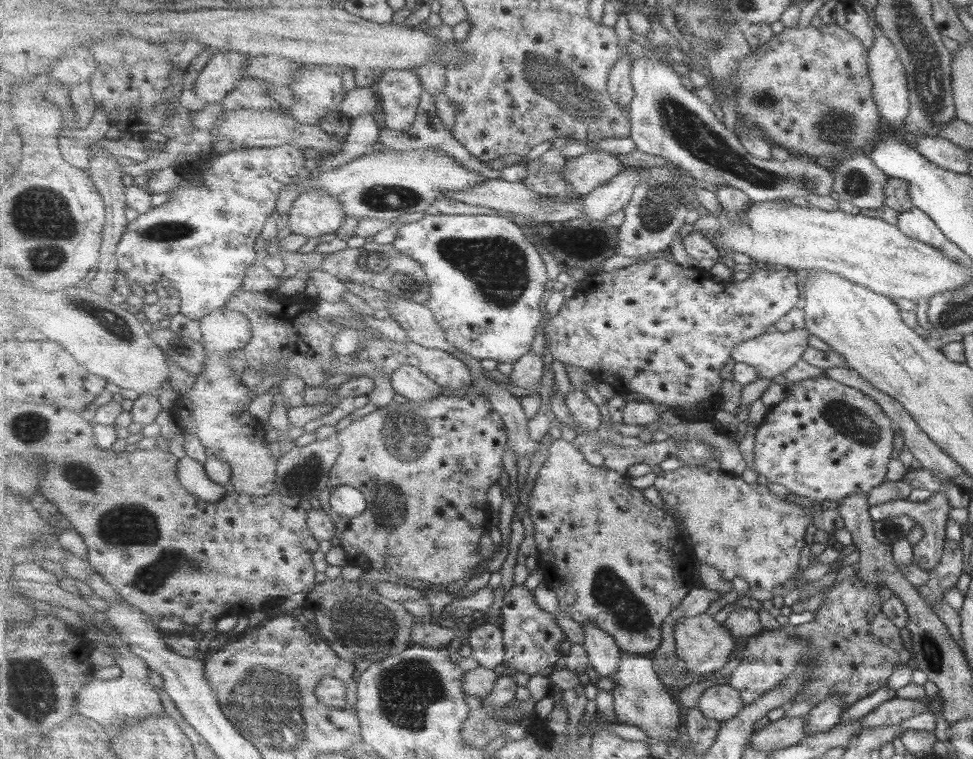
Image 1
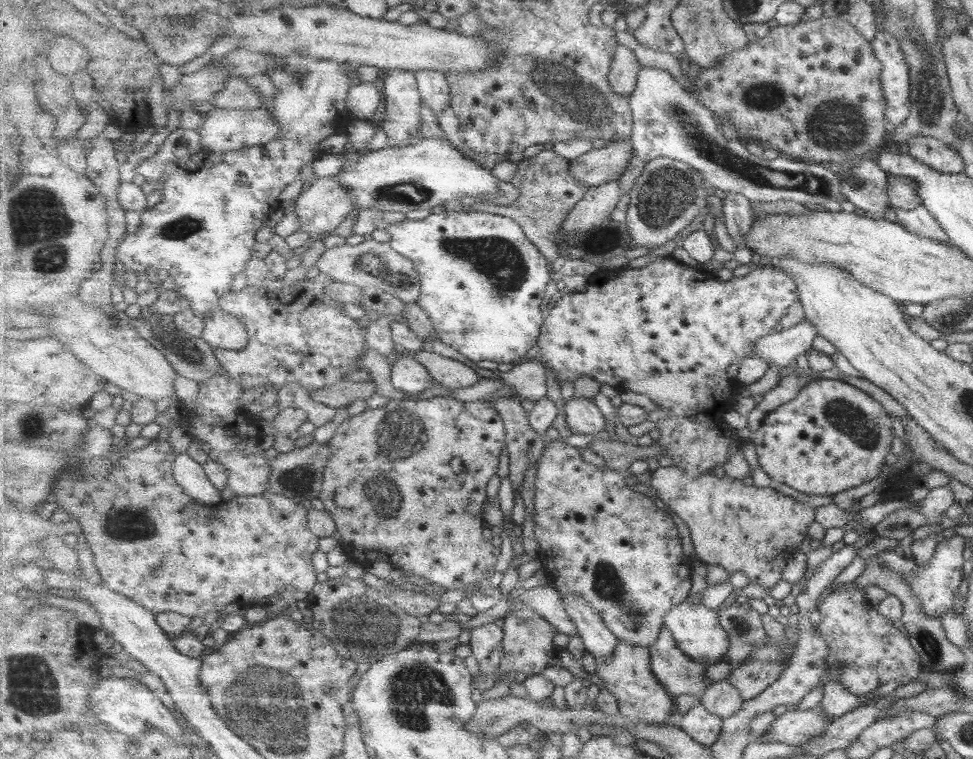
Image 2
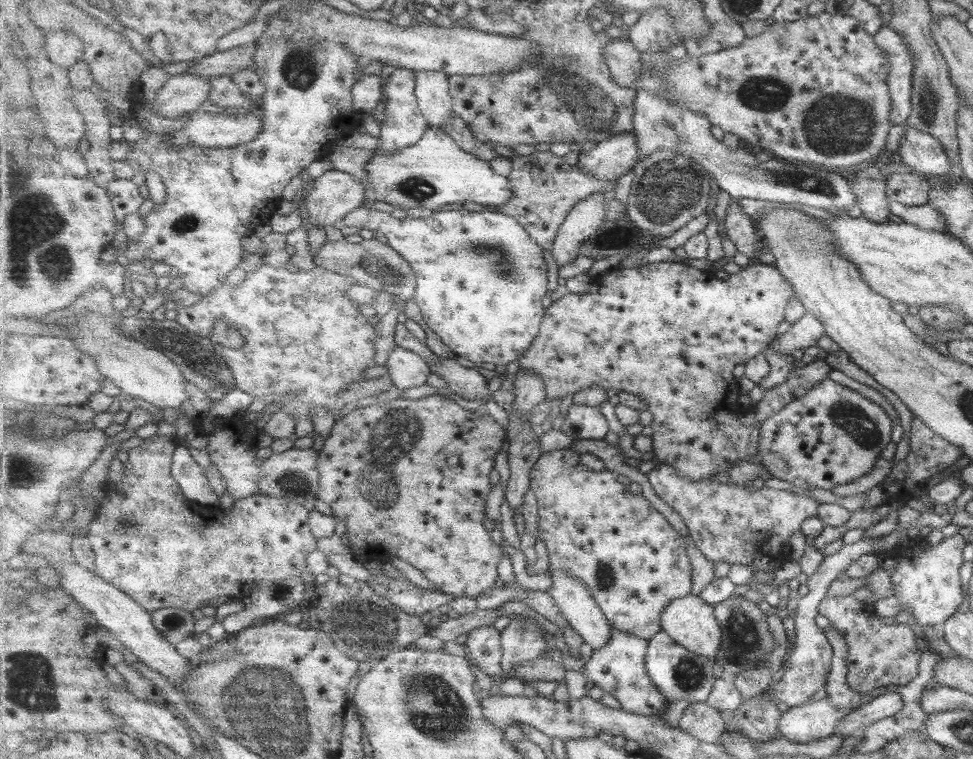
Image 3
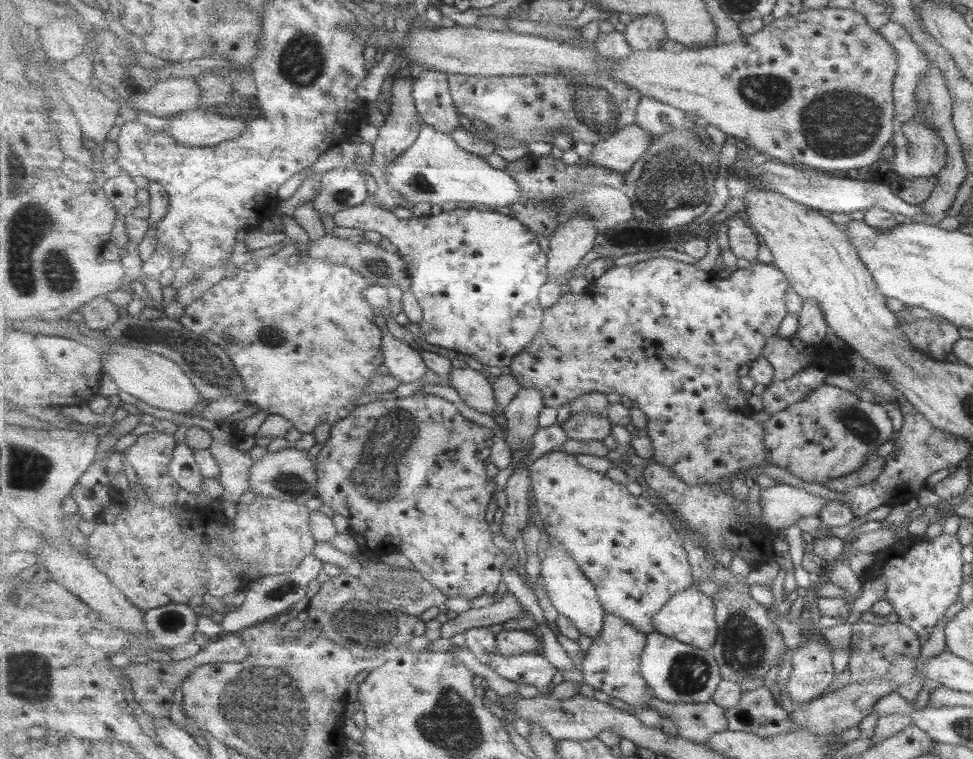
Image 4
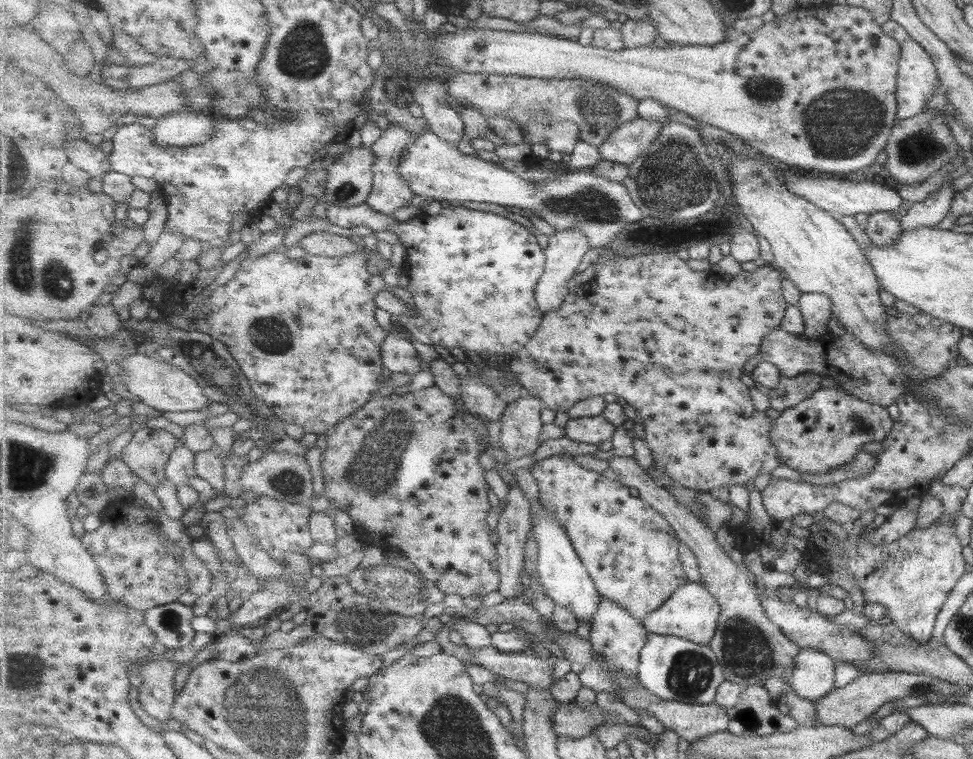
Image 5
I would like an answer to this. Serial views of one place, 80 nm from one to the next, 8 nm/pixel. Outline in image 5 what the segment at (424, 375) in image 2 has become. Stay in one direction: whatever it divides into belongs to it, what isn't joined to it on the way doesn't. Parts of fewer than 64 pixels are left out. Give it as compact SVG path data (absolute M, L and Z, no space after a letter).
M389 332L382 346L384 365L394 373L404 376L419 374L426 364L419 358L415 346L402 335Z

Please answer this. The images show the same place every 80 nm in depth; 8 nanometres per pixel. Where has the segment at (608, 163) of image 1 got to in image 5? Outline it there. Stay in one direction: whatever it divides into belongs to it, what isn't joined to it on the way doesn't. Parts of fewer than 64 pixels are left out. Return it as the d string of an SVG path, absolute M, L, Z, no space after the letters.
M640 116L622 124L599 147L602 160L630 166L659 138L664 126L665 122Z

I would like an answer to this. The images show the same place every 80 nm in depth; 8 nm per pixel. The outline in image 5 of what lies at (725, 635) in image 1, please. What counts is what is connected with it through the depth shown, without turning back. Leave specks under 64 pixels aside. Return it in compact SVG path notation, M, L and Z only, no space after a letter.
M688 580L681 588L677 589L671 598L661 605L655 612L643 619L649 633L662 634L663 636L677 636L697 644L709 645L716 635L720 619L721 605L716 596L704 586Z

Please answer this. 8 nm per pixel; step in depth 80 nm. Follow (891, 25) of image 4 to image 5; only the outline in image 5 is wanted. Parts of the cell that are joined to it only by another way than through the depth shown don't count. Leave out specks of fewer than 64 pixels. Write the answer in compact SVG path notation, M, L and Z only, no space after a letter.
M886 20L880 24L880 29L891 38L897 41L899 52L901 52L898 60L896 74L896 89L894 97L896 100L896 118L909 118L923 111L925 101L930 97L933 91L939 88L938 78L936 75L935 65L931 63L931 58L927 52L916 43L905 31L899 23L893 20Z

